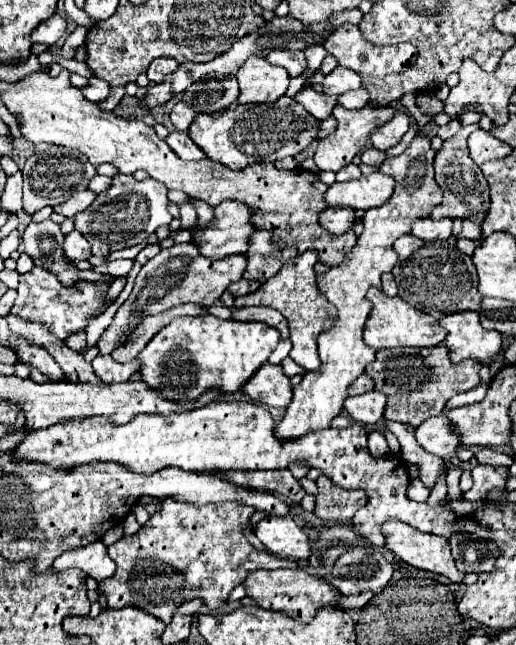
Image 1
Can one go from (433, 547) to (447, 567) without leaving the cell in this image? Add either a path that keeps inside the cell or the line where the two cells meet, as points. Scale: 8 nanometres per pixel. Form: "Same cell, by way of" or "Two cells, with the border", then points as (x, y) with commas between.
Same cell, by way of (437, 558)

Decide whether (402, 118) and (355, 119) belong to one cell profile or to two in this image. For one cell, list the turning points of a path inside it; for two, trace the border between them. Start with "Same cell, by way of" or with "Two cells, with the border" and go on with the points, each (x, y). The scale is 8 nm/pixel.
Two cells, with the border (369, 146), (371, 134), (377, 128), (379, 128), (379, 126), (385, 124), (385, 122), (390, 122), (400, 109)

